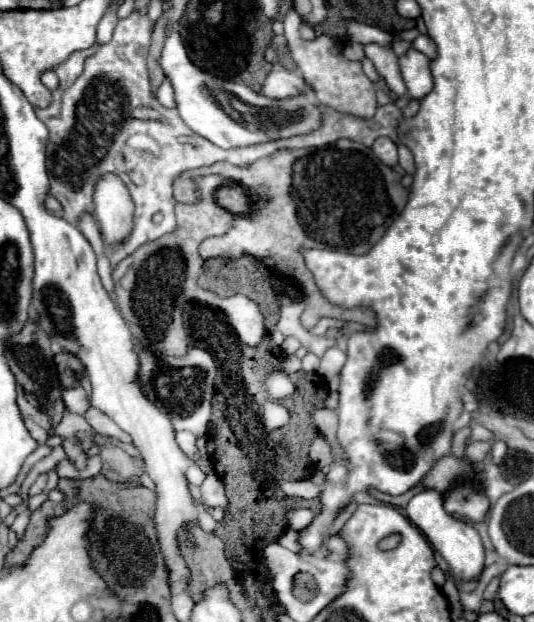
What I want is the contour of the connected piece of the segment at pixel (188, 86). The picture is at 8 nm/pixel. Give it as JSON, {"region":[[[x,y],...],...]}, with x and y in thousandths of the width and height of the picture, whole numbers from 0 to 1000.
{"region":[[[313,42],[309,58],[313,61],[309,61],[298,103],[328,145],[328,167],[335,186],[365,215],[395,225],[414,238],[436,238],[436,235],[466,235],[500,225],[575,215],[597,206],[601,180],[590,167],[586,151],[552,154],[545,161],[500,158],[493,151],[474,148],[459,135],[410,125],[365,106],[354,96],[339,55],[328,42]]]}

